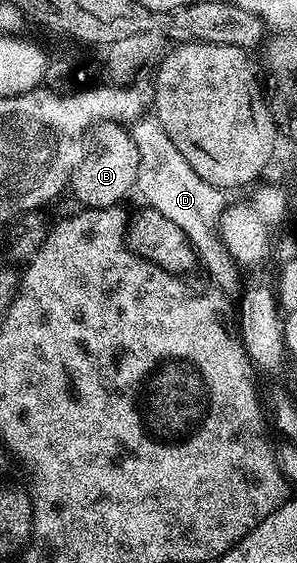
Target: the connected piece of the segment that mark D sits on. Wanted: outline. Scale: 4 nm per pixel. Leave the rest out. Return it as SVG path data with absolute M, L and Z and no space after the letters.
M138 117L128 127L132 141L136 141L136 149L140 153L137 194L142 194L142 203L147 208L158 210L184 231L194 247L201 270L210 274L211 281L218 285L217 290L223 296L241 296L244 288L242 289L242 275L238 272L240 264L230 255L219 230L222 212L228 203L228 199L222 196L225 195L223 188L204 181L204 177L200 177L200 173L196 173L196 169L192 169L188 161L184 161L184 153L180 153L180 149L172 145L172 137L164 133L158 118L149 118Z

